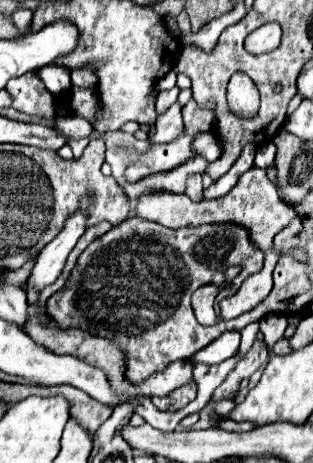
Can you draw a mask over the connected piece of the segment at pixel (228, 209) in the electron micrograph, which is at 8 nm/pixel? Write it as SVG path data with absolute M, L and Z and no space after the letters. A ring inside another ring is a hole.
M250 168L238 180L238 184L232 188L232 192L228 196L224 196L224 198L192 202L188 196L178 196L178 194L162 192L162 194L150 194L150 196L140 198L138 200L138 206L136 206L136 212L144 220L158 222L158 224L162 224L166 228L174 228L174 230L176 228L186 228L186 226L220 224L220 222L238 222L240 226L244 226L244 228L250 230L250 236L252 236L254 244L264 252L264 267L261 272L257 272L246 278L234 296L224 298L220 302L220 312L222 312L220 316L224 320L236 318L236 316L252 310L254 306L258 306L268 296L273 287L272 271L281 255L281 251L276 249L274 244L272 244L272 238L296 216L296 212L278 198L276 186L270 182L270 178L266 176L266 172L264 170L258 170L258 168ZM254 288L256 288L256 292L250 292Z

